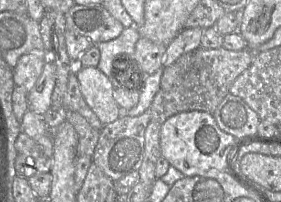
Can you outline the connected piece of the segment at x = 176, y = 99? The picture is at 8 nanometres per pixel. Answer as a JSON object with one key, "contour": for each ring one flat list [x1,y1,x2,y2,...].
{"contour":[[222,47,217,49,199,48,193,53,188,53,191,54,189,68,177,79,177,83,171,90,160,89,150,106,151,119,145,130,144,156,138,170,140,182,152,185,157,179,155,164,161,157,160,129,163,123,169,117,181,112,204,111,213,114,229,93,235,79,251,65,255,53,256,51,251,51,248,48,241,51,231,51]]}

